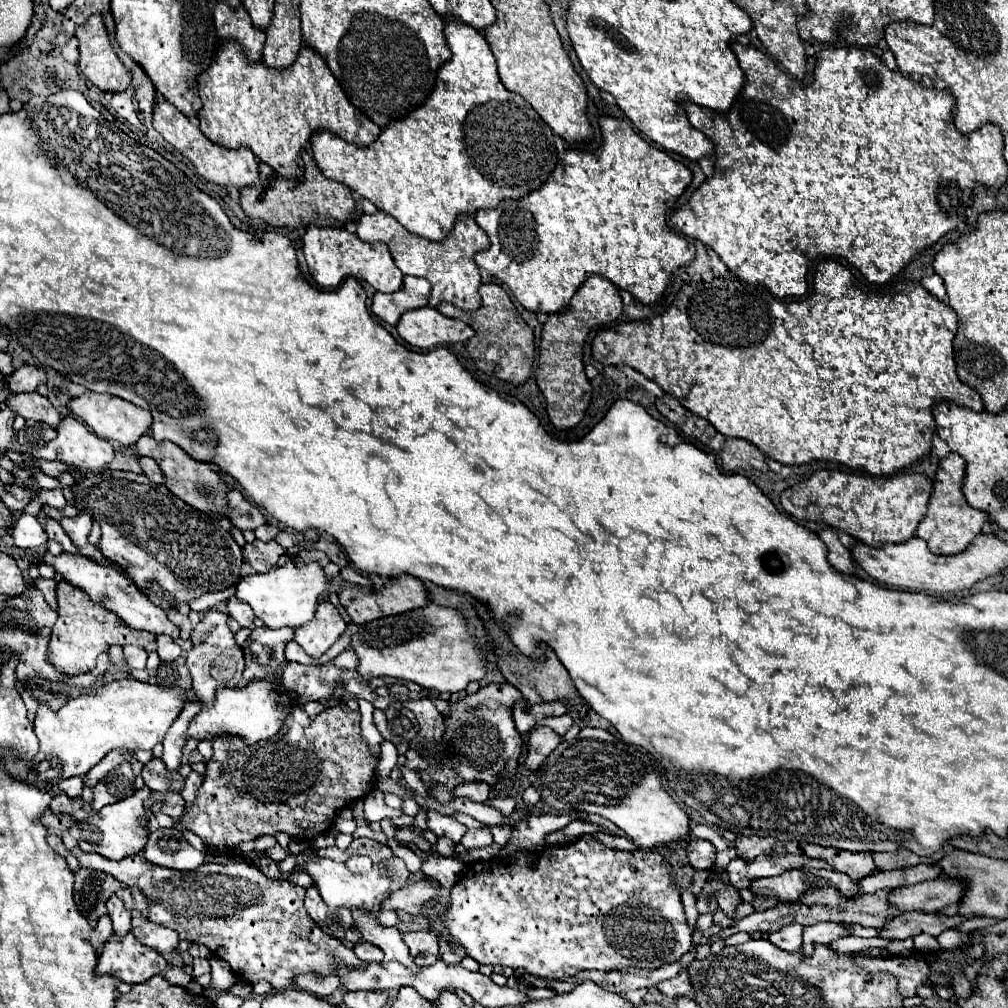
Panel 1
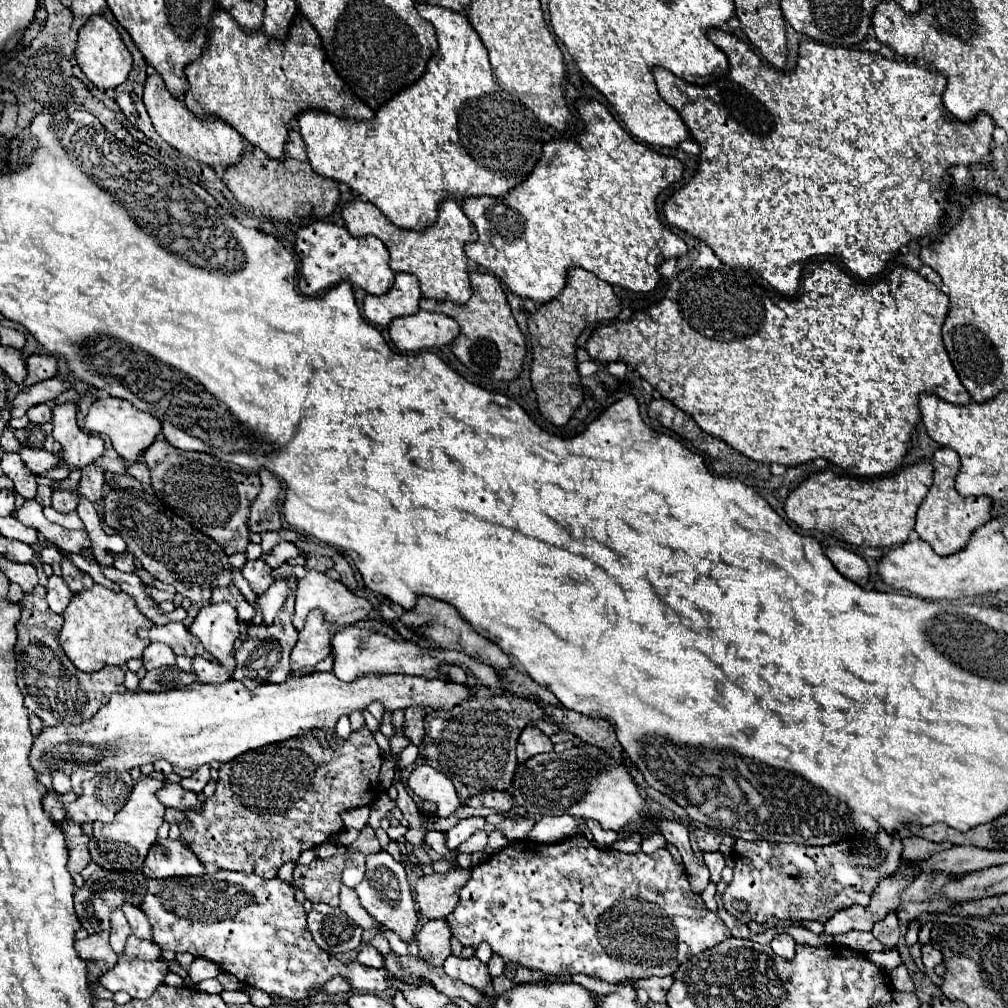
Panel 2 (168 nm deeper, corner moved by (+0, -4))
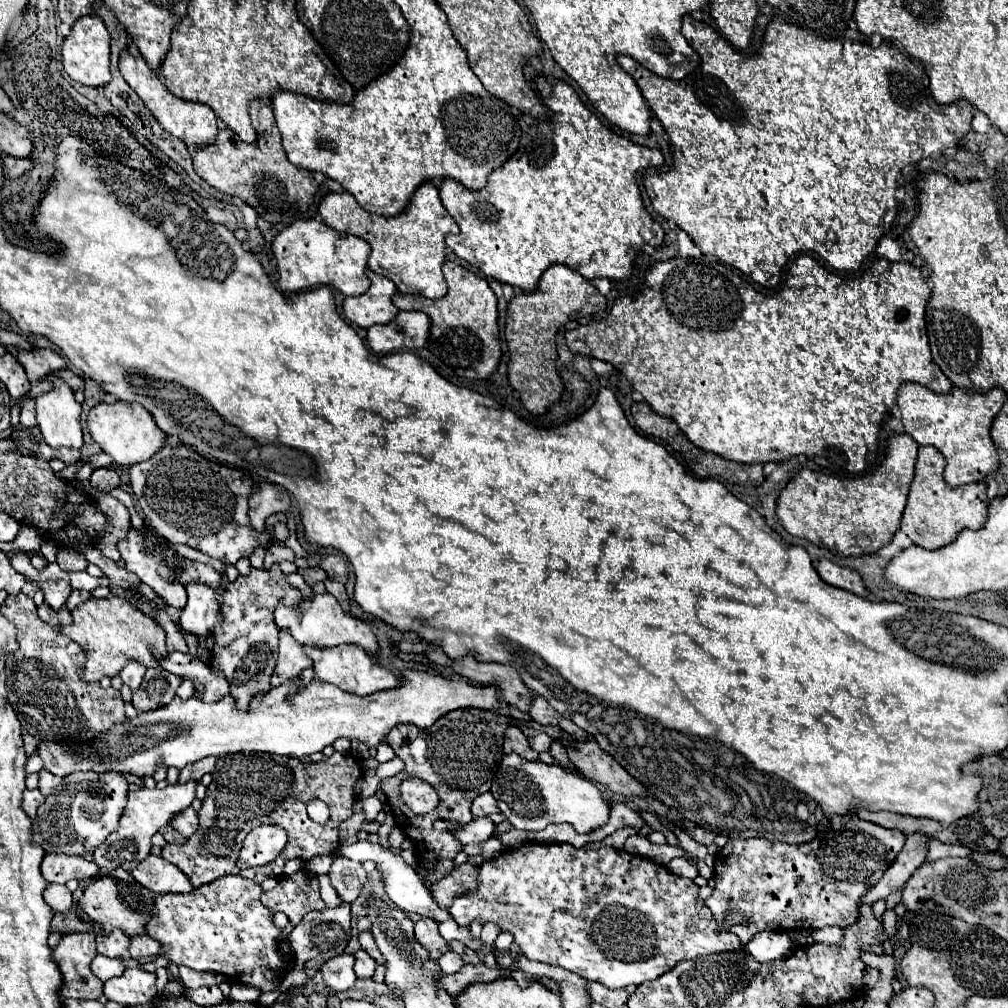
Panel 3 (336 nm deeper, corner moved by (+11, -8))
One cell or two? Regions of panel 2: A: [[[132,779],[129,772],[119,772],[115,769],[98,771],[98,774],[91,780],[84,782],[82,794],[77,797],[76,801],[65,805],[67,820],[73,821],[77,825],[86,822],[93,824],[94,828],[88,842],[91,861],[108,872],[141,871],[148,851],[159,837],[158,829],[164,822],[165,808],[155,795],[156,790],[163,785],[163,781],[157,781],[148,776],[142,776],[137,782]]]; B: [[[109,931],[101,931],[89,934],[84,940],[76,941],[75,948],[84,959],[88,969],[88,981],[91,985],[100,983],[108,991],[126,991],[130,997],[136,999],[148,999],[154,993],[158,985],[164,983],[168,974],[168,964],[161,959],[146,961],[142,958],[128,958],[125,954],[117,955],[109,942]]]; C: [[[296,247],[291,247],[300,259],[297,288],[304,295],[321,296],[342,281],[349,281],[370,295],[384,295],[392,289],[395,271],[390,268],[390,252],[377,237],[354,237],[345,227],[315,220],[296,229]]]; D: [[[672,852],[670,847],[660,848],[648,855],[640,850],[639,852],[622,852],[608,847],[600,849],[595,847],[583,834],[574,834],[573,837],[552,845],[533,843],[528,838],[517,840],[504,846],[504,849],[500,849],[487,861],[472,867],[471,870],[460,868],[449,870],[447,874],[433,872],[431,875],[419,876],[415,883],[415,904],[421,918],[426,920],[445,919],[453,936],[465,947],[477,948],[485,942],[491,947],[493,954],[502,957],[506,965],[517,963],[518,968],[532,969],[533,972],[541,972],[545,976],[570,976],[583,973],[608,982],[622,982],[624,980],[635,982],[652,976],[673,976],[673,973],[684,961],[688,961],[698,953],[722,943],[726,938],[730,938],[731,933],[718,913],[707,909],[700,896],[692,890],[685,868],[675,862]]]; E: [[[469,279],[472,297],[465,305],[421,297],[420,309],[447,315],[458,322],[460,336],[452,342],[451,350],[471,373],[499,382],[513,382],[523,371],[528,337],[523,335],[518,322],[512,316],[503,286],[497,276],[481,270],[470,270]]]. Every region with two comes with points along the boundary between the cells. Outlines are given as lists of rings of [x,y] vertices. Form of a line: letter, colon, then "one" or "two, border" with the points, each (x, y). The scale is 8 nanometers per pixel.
A: two, border (135, 782), (127, 800), (115, 813), (112, 822), (96, 820), (92, 823)
B: two, border (119, 955), (117, 960), (98, 976), (98, 982)
C: one
D: two, border (470, 870), (467, 880), (459, 890), (456, 904), (446, 919)
E: one

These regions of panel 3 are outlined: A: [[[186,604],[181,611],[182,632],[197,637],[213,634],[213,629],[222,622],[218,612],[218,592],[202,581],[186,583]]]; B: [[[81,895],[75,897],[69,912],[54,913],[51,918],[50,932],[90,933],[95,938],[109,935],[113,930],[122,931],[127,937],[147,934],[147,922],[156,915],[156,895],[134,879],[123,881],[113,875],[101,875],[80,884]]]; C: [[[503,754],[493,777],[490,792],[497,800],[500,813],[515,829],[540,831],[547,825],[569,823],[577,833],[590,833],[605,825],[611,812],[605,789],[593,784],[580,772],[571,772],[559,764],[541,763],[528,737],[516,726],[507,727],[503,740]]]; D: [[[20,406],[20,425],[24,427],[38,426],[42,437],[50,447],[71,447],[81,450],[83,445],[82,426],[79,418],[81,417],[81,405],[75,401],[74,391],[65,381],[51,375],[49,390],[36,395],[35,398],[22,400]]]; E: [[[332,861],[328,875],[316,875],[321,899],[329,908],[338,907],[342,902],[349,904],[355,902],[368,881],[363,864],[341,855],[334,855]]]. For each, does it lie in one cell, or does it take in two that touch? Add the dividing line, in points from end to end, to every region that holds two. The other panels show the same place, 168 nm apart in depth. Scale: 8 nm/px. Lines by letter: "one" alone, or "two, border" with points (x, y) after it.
A: one
B: one
C: two, border (504, 754), (514, 752), (524, 758), (537, 760)
D: two, border (33, 398), (35, 418), (38, 425)
E: two, border (328, 875), (330, 884), (341, 902)

